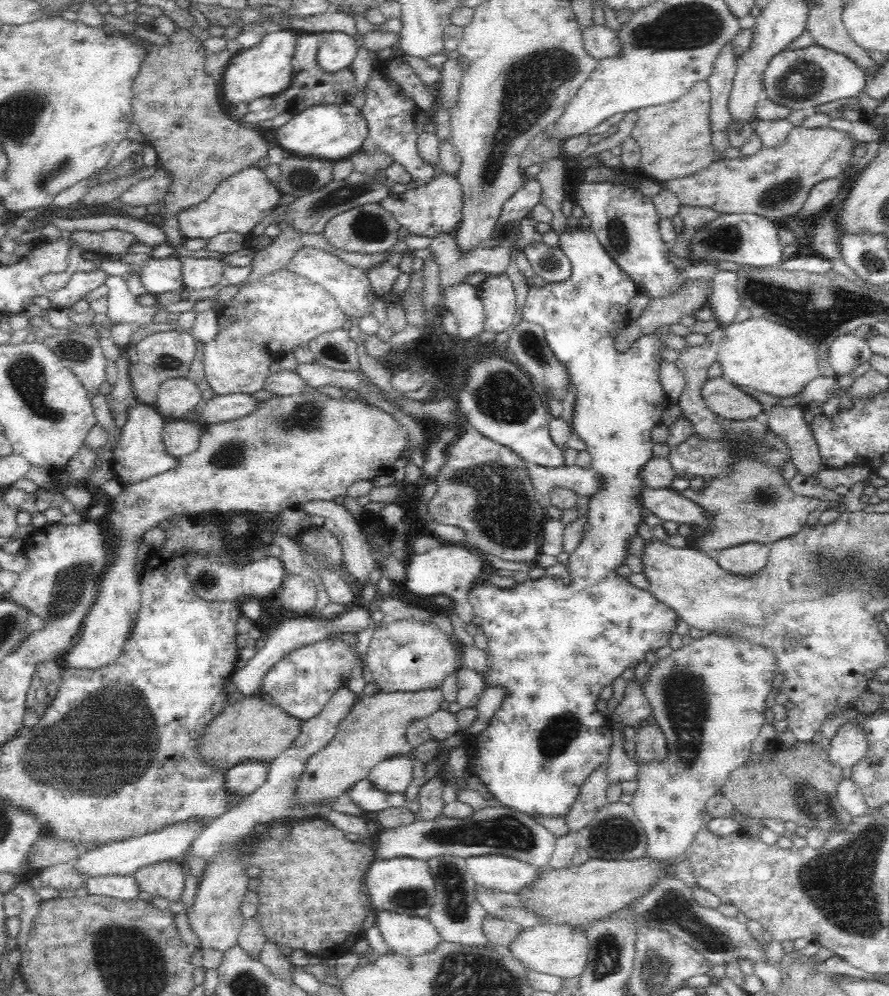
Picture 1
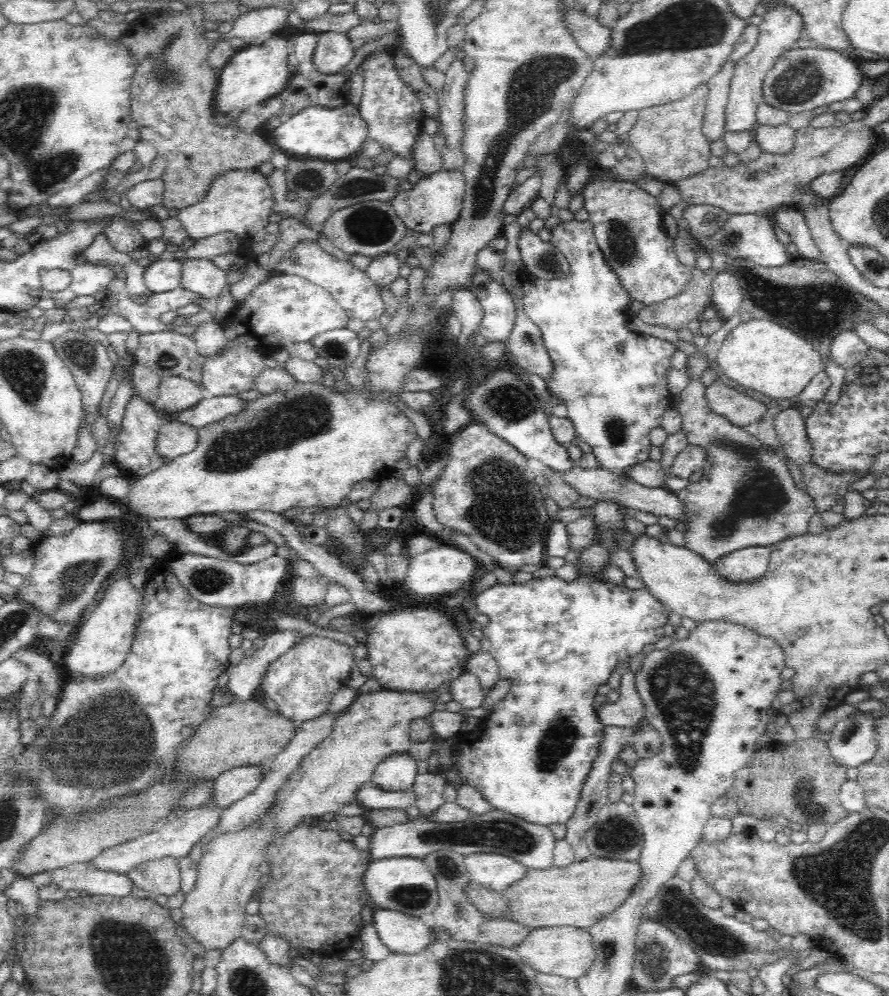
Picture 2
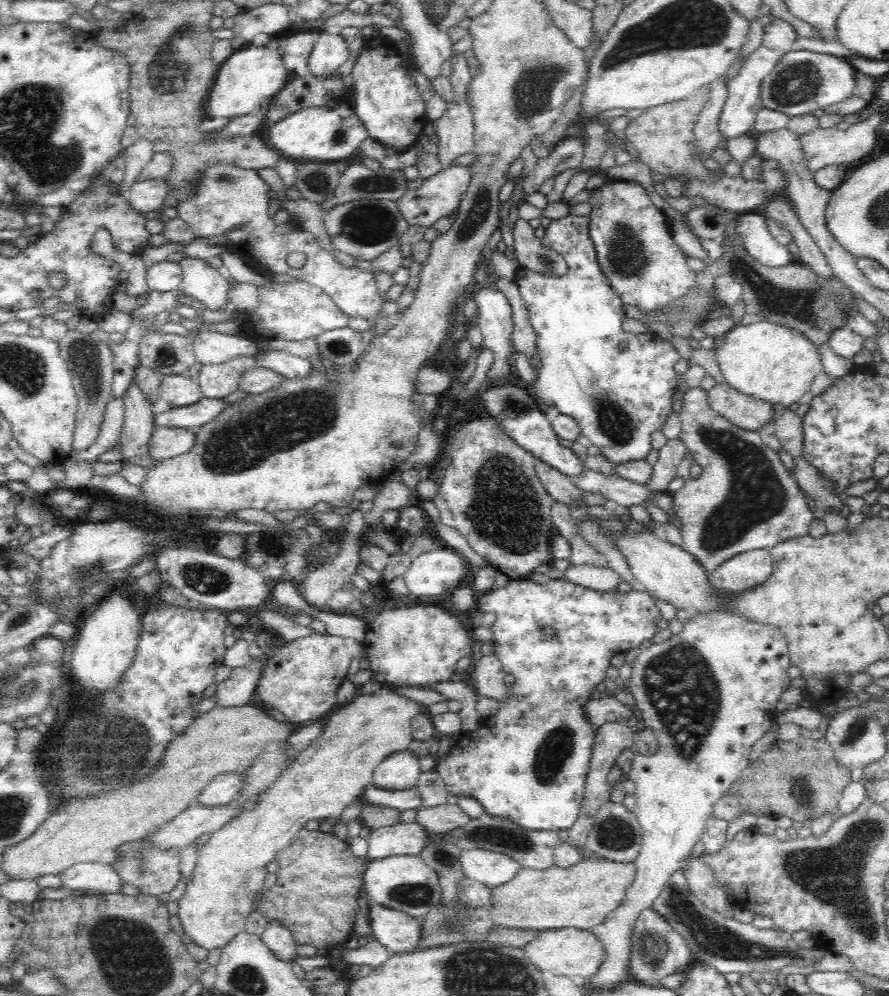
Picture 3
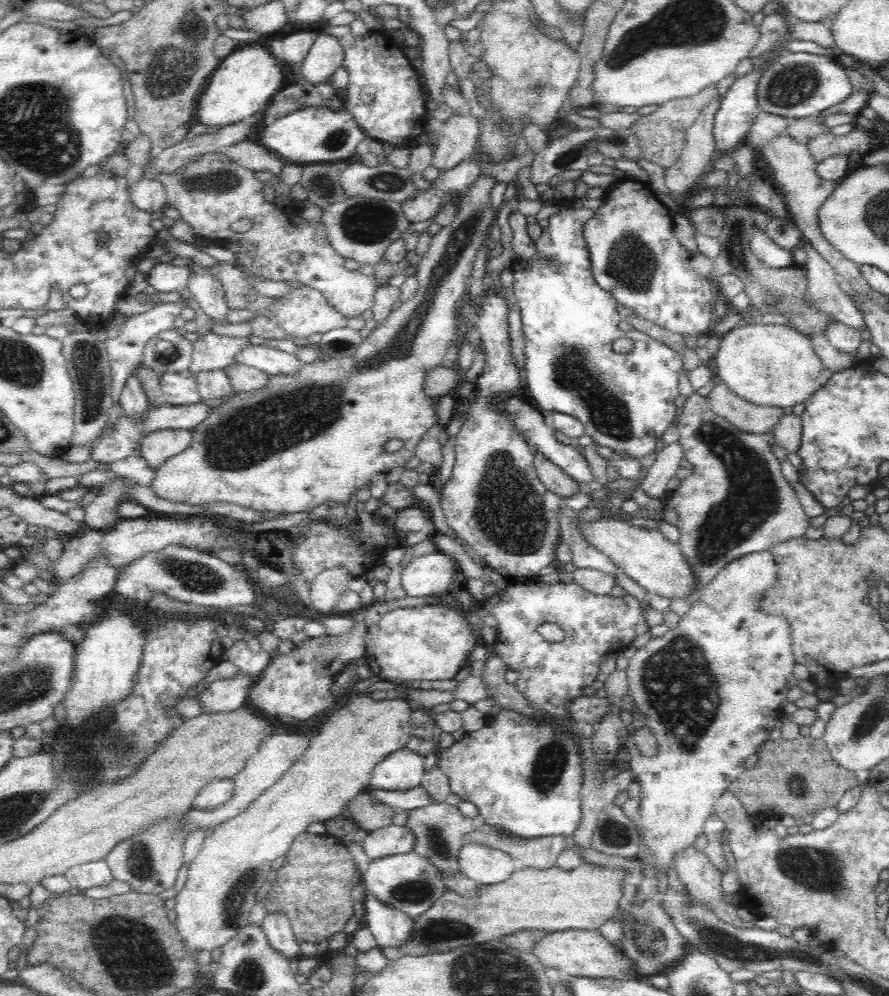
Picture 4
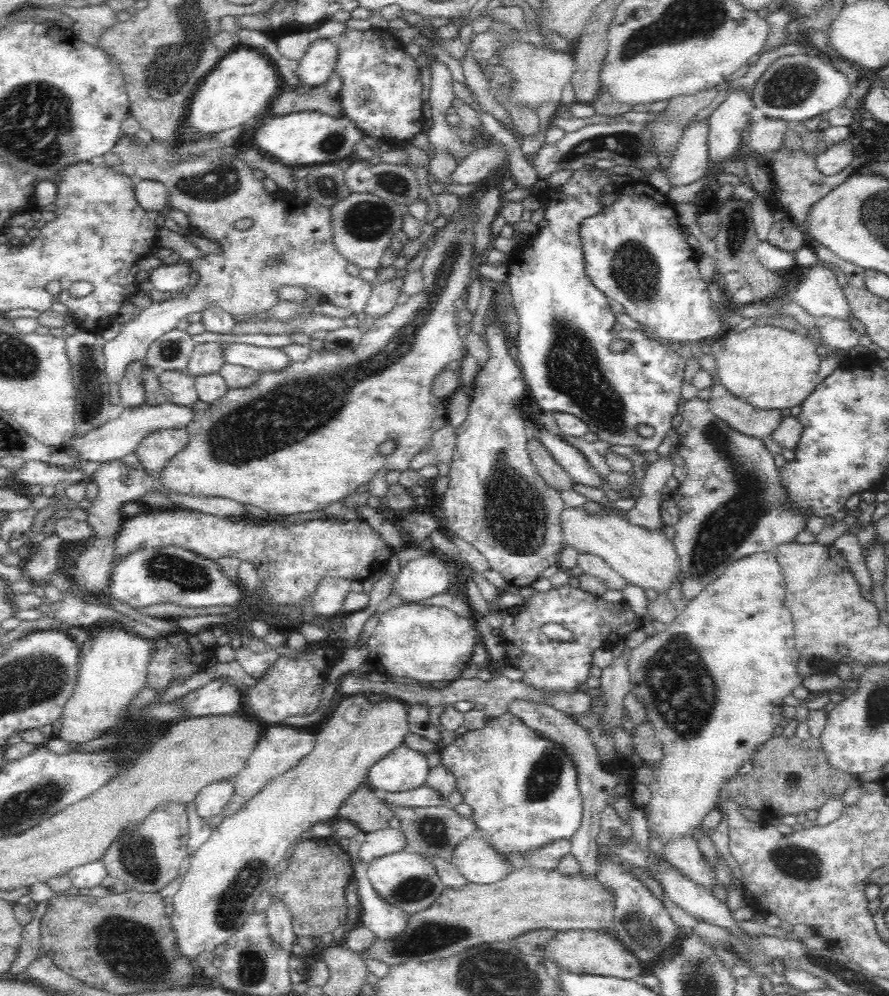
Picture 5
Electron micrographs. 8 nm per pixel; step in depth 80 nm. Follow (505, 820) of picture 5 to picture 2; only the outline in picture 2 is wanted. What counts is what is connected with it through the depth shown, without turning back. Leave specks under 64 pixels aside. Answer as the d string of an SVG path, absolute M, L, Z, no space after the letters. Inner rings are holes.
M600 500L596 501L592 506L592 517L594 518L594 525L596 525L598 541L594 545L588 546L576 553L577 558L574 565L576 565L578 571L580 571L580 576L578 576L576 580L568 582L562 580L562 578L558 578L558 576L551 575L544 578L532 578L524 584L513 583L503 585L498 582L497 585L490 587L477 586L473 593L474 610L478 615L488 617L488 624L482 628L482 632L485 638L490 640L491 646L488 653L496 660L496 665L498 665L498 679L508 679L511 685L506 698L488 714L486 726L484 726L483 729L476 729L470 734L470 738L468 738L468 746L472 748L474 762L460 762L460 768L458 768L458 770L453 766L447 773L443 772L443 770L439 771L441 771L443 777L447 779L447 783L451 782L453 784L455 784L455 779L459 772L459 778L463 778L467 784L478 790L494 809L509 812L514 816L519 816L534 824L564 824L568 818L570 818L578 802L584 781L587 779L588 774L590 774L592 764L594 764L594 760L600 756L600 743L603 741L603 732L607 727L607 725L602 724L602 721L597 717L597 709L593 707L594 697L597 695L598 688L608 682L608 679L620 662L629 662L631 658L638 656L638 654L642 652L644 646L648 646L648 644L655 645L665 636L664 627L668 625L670 612L664 609L661 602L658 602L658 600L650 594L639 593L628 588L624 582L614 584L603 578L603 570L612 565L611 562L614 561L614 554L620 549L617 544L617 538L615 537L621 530L627 530L625 525L625 512L623 512L623 509L626 509L626 507L620 505L620 503L616 503L616 501Z

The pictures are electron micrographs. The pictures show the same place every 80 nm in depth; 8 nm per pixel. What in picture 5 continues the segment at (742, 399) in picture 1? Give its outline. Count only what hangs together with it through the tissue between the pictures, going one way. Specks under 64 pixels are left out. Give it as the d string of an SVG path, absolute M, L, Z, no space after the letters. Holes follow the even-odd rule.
M720 382L711 385L709 409L734 430L748 436L768 439L783 419L785 412L776 408L756 408L734 396Z

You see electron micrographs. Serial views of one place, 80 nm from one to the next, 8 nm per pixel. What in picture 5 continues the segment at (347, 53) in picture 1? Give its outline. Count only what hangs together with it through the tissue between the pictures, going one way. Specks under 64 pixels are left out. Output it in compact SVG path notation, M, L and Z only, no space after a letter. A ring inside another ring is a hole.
M314 40L314 44L299 62L301 82L314 88L326 85L334 75L339 56L338 46L332 40Z

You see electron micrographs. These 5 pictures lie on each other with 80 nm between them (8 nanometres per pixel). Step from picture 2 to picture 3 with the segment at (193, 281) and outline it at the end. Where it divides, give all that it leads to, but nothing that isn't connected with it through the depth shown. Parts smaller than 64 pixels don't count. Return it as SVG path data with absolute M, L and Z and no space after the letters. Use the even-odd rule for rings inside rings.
M190 257L180 260L179 265L182 269L180 289L184 294L200 301L210 310L218 310L228 302L231 281L224 270Z

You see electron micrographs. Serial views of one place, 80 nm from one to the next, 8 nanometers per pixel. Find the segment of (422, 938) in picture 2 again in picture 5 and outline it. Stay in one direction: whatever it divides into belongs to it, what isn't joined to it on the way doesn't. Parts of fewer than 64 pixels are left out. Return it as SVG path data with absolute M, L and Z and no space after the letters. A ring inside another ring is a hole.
M358 856L352 859L351 863L353 880L358 884L357 891L360 899L359 924L370 929L377 939L398 940L404 934L411 914L388 904L378 896L368 878L368 862Z

